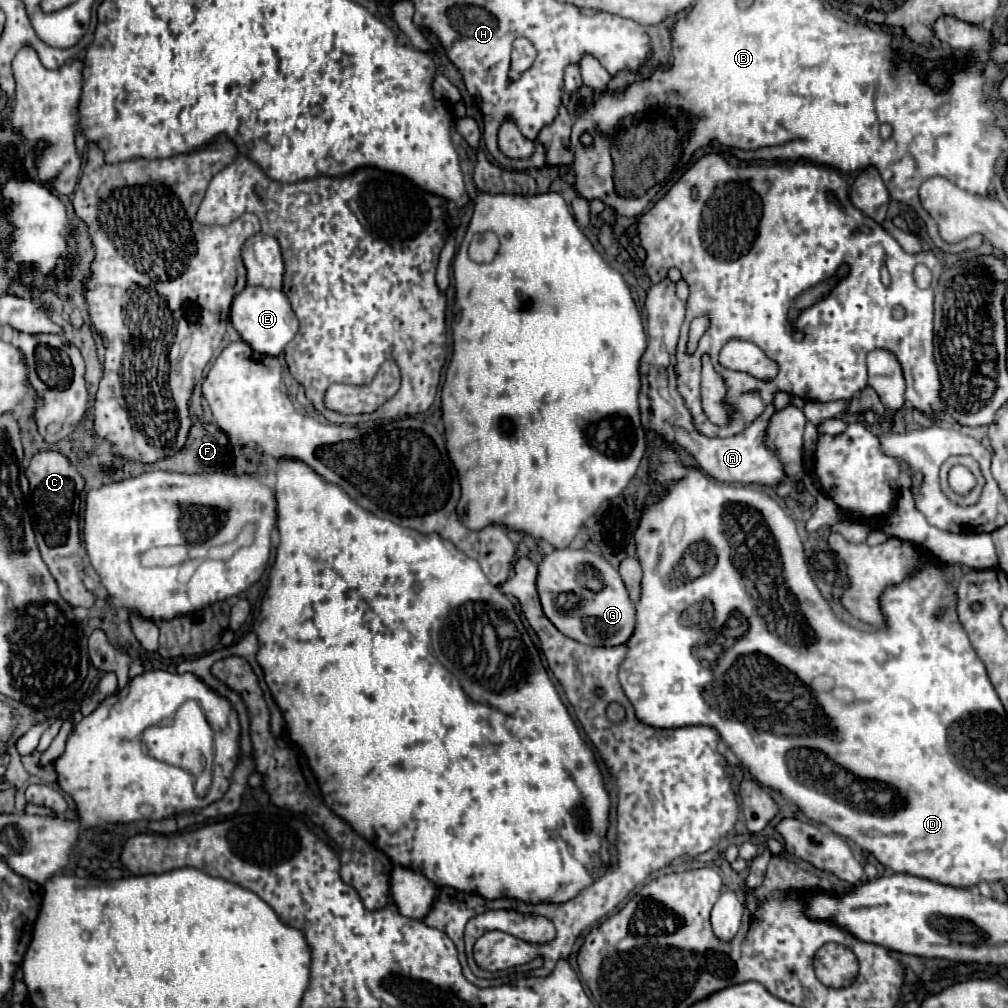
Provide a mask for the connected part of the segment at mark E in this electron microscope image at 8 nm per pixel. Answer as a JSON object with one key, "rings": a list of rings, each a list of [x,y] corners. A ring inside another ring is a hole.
{"rings":[[[247,286],[241,294],[235,296],[231,304],[231,324],[253,350],[269,356],[279,356],[299,330],[297,316],[293,314],[285,294],[263,286]]]}

